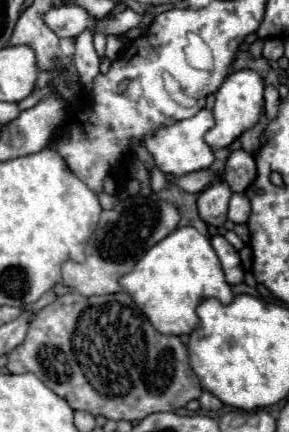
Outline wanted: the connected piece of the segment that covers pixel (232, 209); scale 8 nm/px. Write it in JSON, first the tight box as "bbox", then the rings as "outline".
{"bbox":[227,194,251,224],"outline":[[[233,194],[231,196],[231,202],[229,202],[227,218],[231,222],[235,222],[235,224],[245,224],[247,218],[249,218],[249,212],[251,212],[249,198],[245,194]]]}

